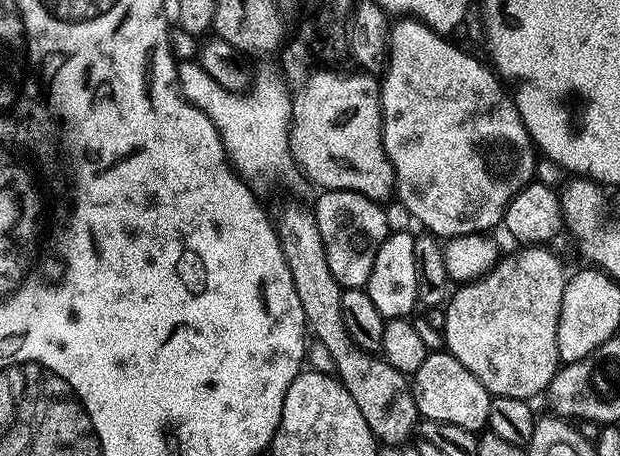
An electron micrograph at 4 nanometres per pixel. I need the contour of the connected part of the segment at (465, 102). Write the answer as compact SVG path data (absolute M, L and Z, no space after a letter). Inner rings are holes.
M399 17L390 24L387 37L387 62L381 75L379 100L383 106L383 148L393 165L395 174L394 194L399 195L403 207L420 223L420 228L426 229L430 234L440 237L454 237L456 235L478 235L490 232L490 227L498 228L503 221L503 214L509 201L521 188L535 179L535 164L537 151L531 141L530 133L519 116L515 107L514 98L503 92L504 84L500 76L486 62L474 59L467 51L462 51L458 42L452 41L447 35L438 35L435 30L416 17Z

